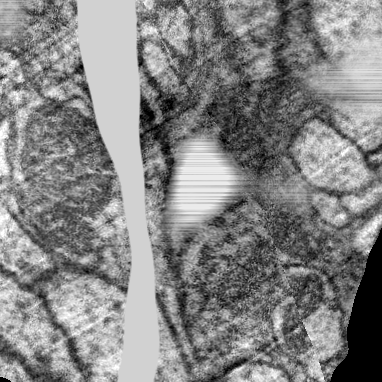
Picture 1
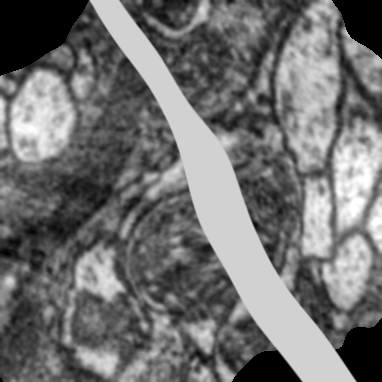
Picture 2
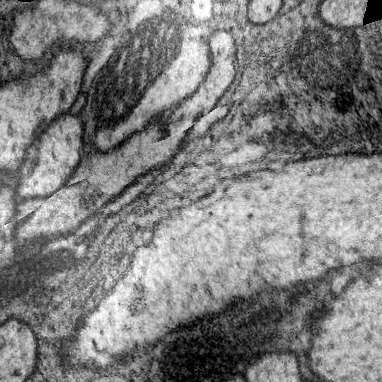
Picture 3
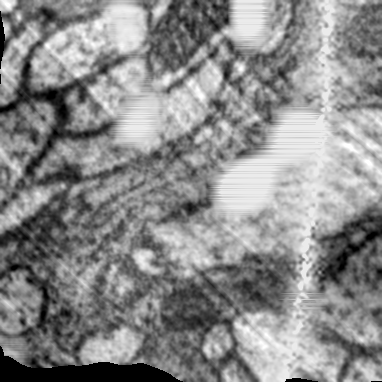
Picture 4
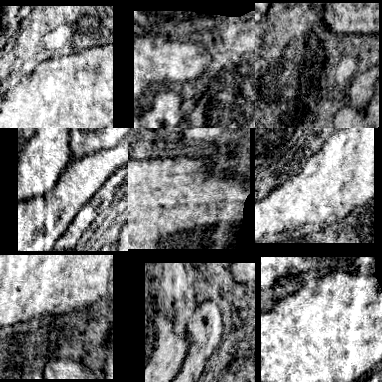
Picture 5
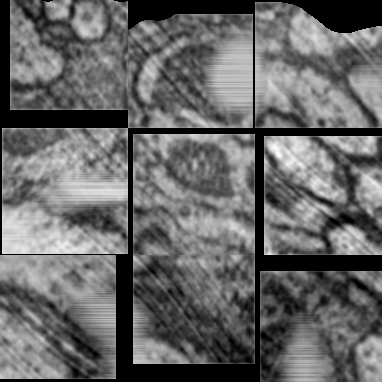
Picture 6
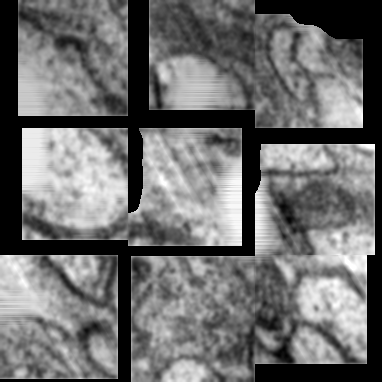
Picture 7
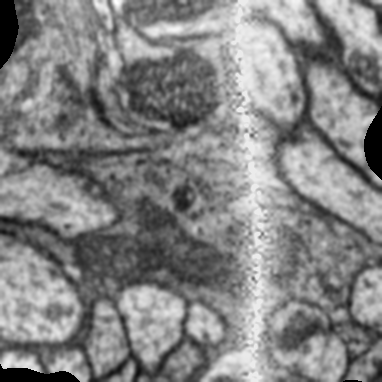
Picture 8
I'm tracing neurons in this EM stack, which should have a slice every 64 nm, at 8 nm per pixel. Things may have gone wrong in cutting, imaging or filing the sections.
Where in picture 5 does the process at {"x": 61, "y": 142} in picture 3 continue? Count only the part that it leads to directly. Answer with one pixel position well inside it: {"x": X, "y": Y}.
{"x": 42, "y": 160}

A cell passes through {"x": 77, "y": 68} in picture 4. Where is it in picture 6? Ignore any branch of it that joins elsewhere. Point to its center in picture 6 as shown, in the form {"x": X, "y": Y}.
{"x": 299, "y": 92}

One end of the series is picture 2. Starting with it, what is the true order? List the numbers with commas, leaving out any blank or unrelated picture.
2, 1, 8, 6, 7, 4, 3, 5

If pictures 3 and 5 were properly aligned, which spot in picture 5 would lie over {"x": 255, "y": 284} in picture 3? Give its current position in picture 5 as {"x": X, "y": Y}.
{"x": 67, "y": 295}

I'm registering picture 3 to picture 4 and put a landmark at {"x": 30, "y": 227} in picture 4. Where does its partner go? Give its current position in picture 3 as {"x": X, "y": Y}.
{"x": 30, "y": 272}

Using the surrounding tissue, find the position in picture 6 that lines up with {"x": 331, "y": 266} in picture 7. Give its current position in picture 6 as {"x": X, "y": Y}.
{"x": 305, "y": 59}

